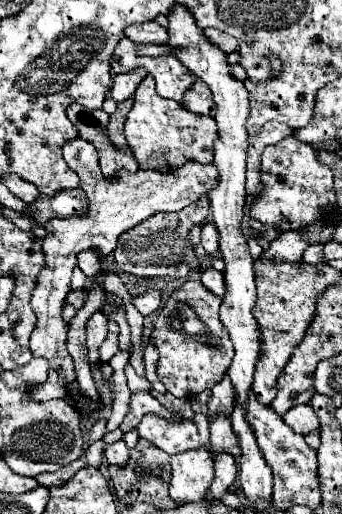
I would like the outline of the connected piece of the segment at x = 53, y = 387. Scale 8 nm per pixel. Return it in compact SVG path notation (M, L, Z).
M81 137L71 139L63 145L63 159L81 179L79 187L85 191L87 197L87 213L75 217L51 217L51 221L45 223L47 231L43 239L45 267L41 269L37 285L31 295L31 309L37 315L37 325L31 333L29 347L35 357L43 357L49 361L49 377L43 385L29 387L27 393L33 401L65 399L73 409L83 413L85 411L83 395L79 393L79 383L75 379L75 367L71 355L65 349L69 323L63 321L61 315L65 297L71 291L69 283L77 255L85 249L95 249L103 257L109 257L117 247L119 235L125 233L127 229L139 225L141 221L149 219L159 211L179 211L195 203L199 197L207 195L217 185L219 171L215 169L213 163L203 165L197 161L189 161L187 165L181 165L171 173L139 169L139 173L119 173L119 177L103 177L97 163L99 161L97 149L91 143L83 141Z

